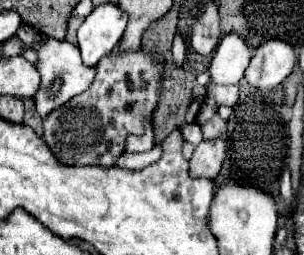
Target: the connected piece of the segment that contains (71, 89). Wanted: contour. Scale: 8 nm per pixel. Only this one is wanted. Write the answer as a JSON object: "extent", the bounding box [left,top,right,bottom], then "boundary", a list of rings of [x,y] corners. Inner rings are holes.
{"extent":[17,22,95,120],"boundary":[[[23,22],[17,30],[17,36],[21,42],[29,44],[35,52],[37,52],[37,62],[35,62],[35,68],[39,70],[39,76],[41,76],[41,86],[37,90],[37,94],[33,96],[33,102],[35,102],[35,110],[37,114],[45,120],[53,110],[61,108],[63,104],[67,104],[73,96],[85,92],[89,86],[91,86],[91,80],[95,76],[95,68],[89,68],[81,62],[81,56],[79,56],[79,48],[69,44],[67,40],[59,42],[51,36],[45,36],[37,26],[33,24],[27,24]]]}

